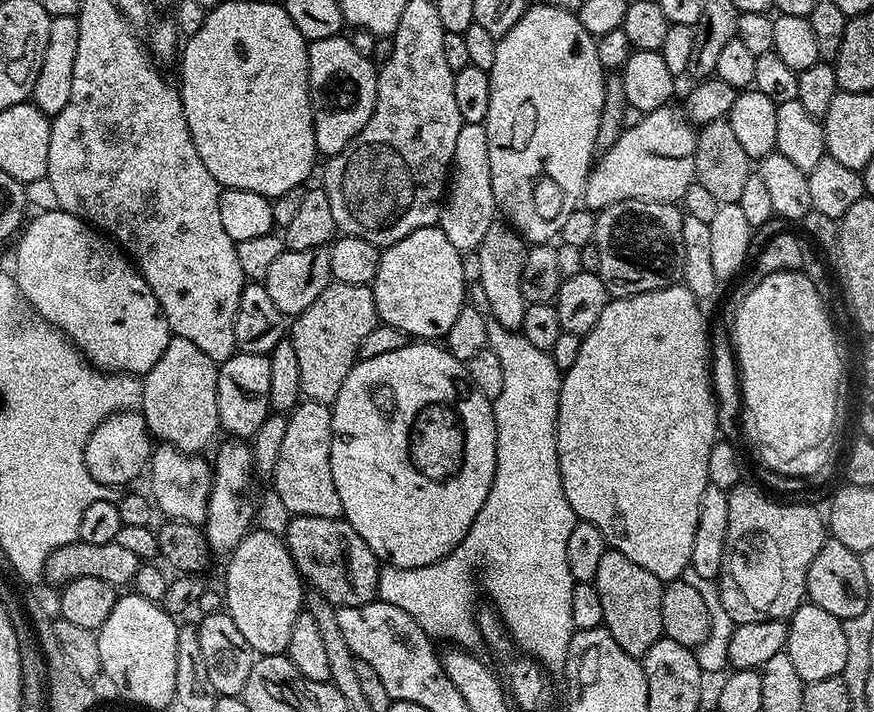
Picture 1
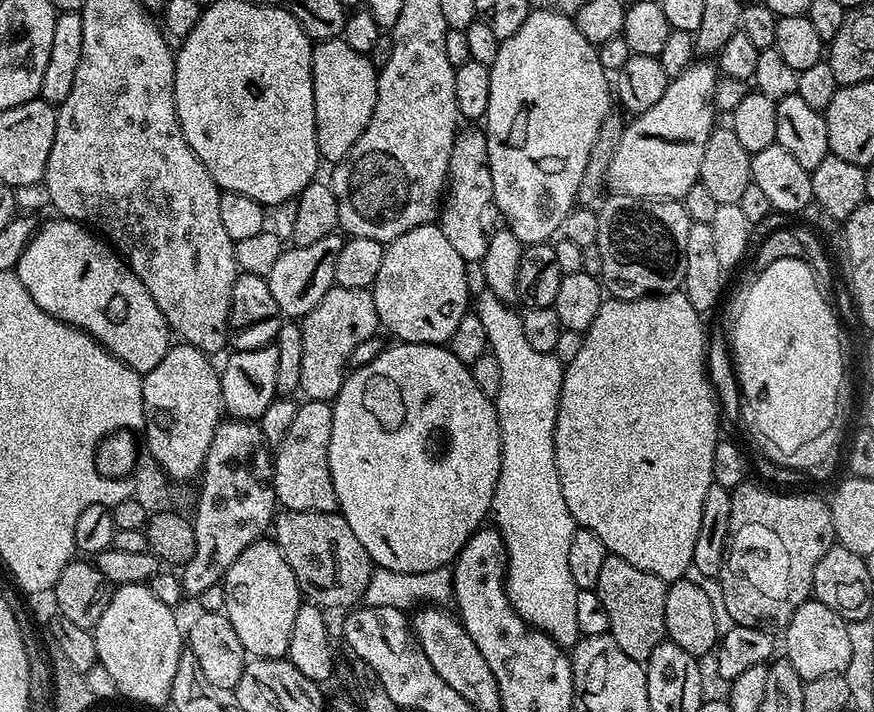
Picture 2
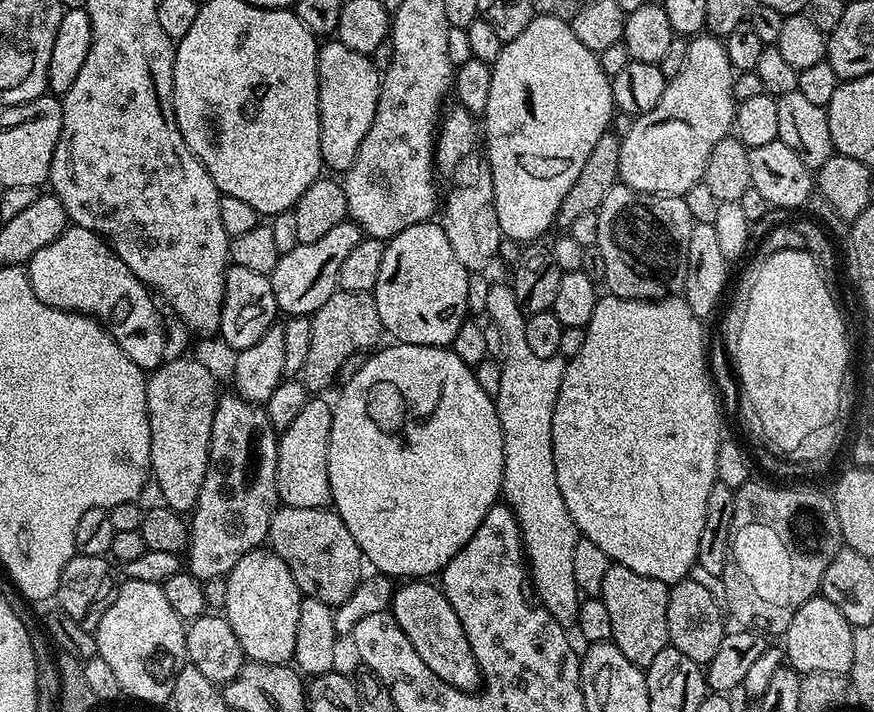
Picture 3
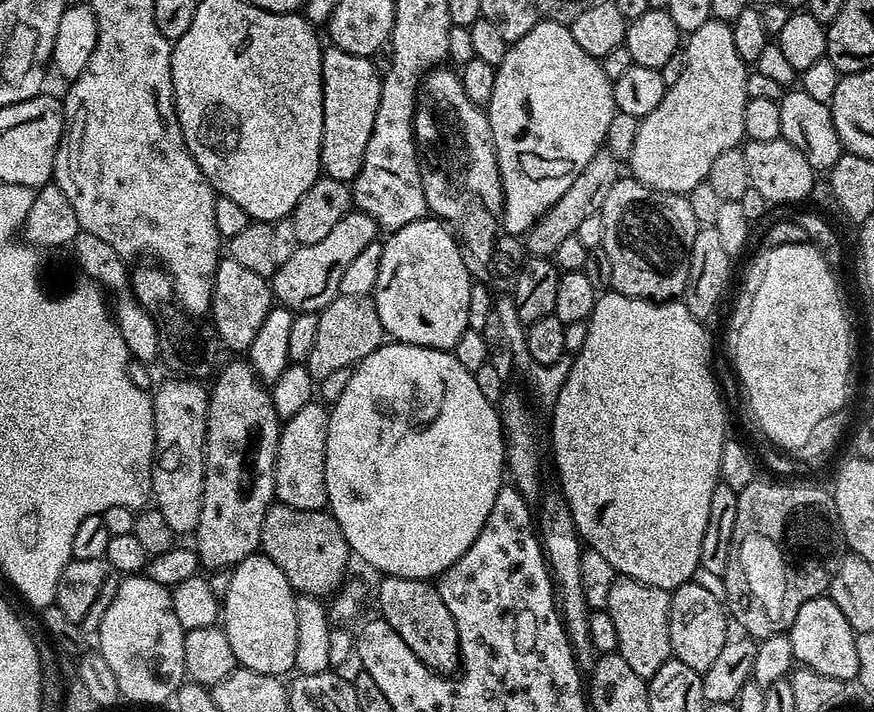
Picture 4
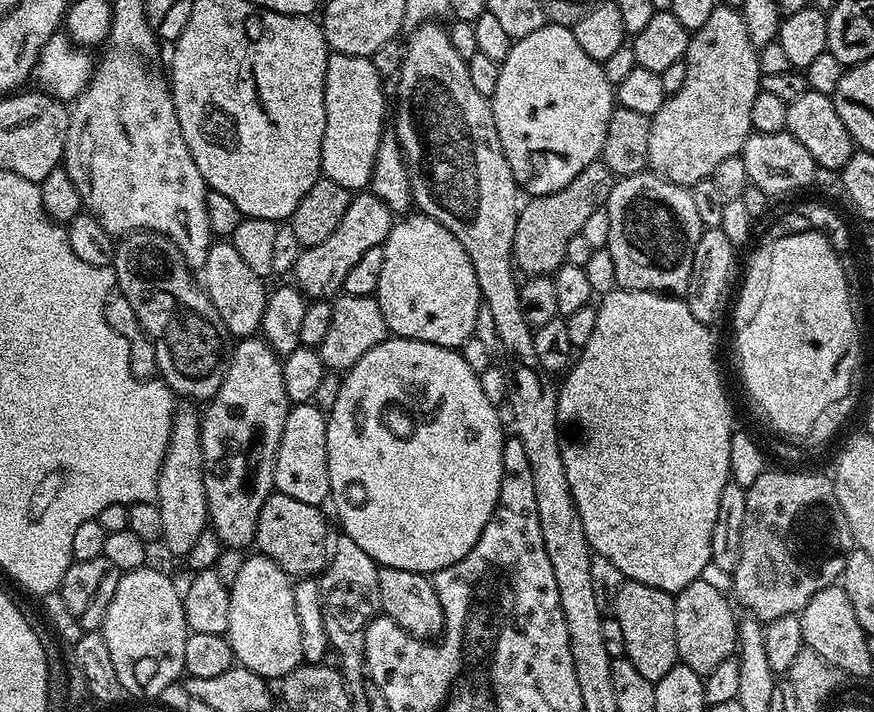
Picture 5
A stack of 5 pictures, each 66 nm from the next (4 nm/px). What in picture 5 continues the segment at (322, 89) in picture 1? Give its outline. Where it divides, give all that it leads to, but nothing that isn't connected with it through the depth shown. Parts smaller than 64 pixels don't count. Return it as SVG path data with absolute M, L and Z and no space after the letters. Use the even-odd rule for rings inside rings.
M332 52L324 79L326 130L322 134L320 171L323 179L338 182L349 190L364 190L371 185L384 129L384 84L380 72L366 56Z

